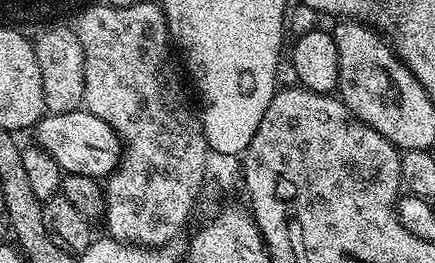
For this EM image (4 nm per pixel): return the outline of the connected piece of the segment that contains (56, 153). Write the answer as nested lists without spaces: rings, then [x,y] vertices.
[[[87,110],[68,112],[67,114],[46,114],[37,121],[35,133],[36,143],[55,162],[65,174],[83,174],[108,178],[121,163],[123,141],[117,131],[103,118],[91,114]]]

